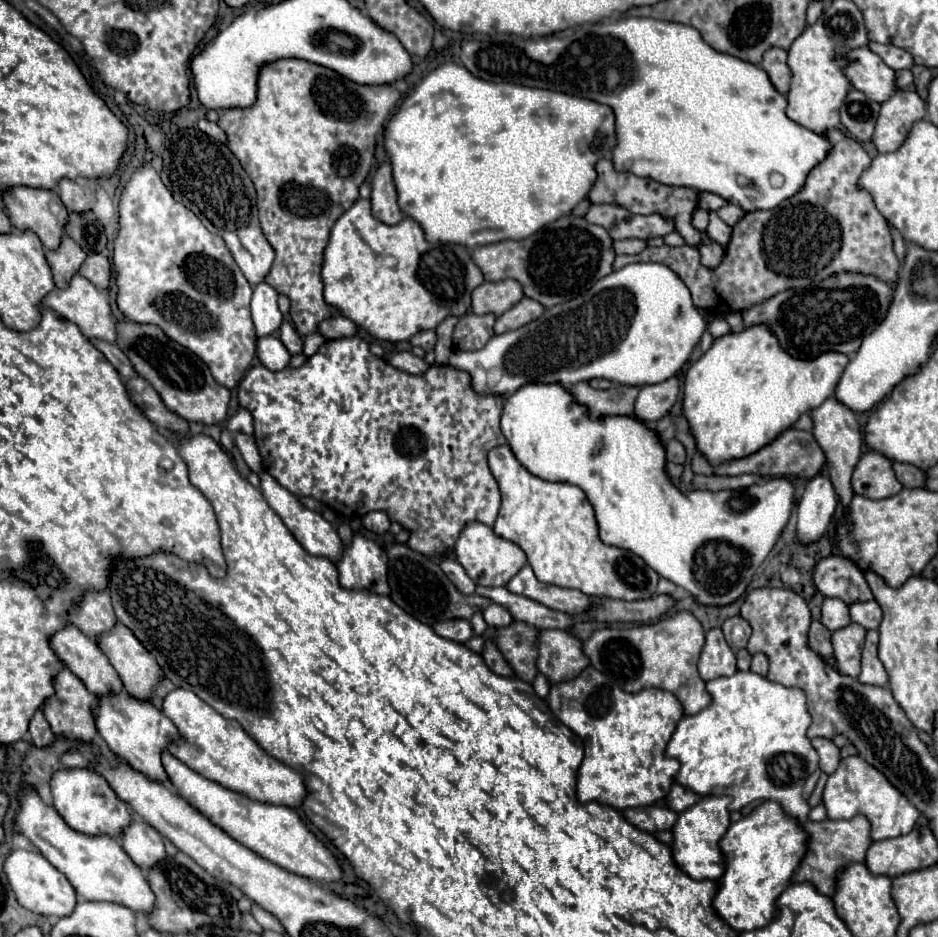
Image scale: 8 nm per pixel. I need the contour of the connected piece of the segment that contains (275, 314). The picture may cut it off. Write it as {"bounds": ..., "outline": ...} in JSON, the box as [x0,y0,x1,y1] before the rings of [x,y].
{"bounds":[251,282,283,338],"outline":[[[259,282],[253,286],[251,316],[255,322],[257,338],[275,334],[279,330],[279,324],[283,322],[283,316],[277,308],[277,292],[267,282]]]}

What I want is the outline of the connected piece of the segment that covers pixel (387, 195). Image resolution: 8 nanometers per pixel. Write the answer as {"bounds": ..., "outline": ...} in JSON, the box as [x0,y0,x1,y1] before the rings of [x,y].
{"bounds":[371,162,403,226],"outline":[[[383,162],[371,178],[371,214],[389,226],[403,220],[403,214],[397,206],[397,192],[391,180],[389,162]]]}

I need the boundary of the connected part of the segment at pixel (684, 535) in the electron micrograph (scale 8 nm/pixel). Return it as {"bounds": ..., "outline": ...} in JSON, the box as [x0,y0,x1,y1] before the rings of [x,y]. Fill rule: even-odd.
{"bounds":[501,384,795,606],"outline":[[[525,384],[511,394],[503,404],[501,432],[517,460],[531,474],[549,482],[569,482],[583,488],[595,508],[599,536],[605,544],[637,554],[661,578],[681,586],[703,606],[729,606],[745,594],[795,506],[795,486],[789,478],[767,478],[741,490],[681,492],[665,474],[663,444],[653,430],[639,424],[639,420],[631,420],[631,416],[591,418],[587,408],[575,404],[559,384]],[[599,442],[603,442],[603,450],[599,456],[593,456],[593,448]]]}

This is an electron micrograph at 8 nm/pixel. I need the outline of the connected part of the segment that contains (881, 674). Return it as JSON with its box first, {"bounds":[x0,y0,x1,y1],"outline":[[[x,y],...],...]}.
{"bounds":[859,630,887,686],"outline":[[[869,630],[863,646],[859,682],[873,684],[873,686],[887,686],[887,672],[877,656],[877,640],[879,640],[879,634],[875,630]]]}

